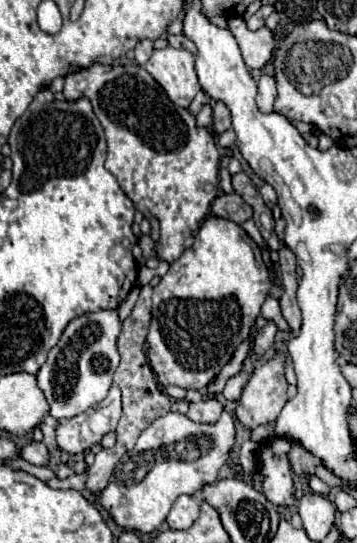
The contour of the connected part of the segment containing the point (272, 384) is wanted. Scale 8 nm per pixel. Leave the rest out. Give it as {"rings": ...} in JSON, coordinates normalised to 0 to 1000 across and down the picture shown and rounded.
{"rings":[[[776,645],[742,670],[709,681],[658,759],[681,785],[714,788],[725,781],[776,773],[804,740],[798,656],[798,648]]]}

